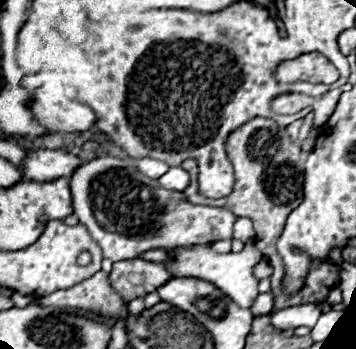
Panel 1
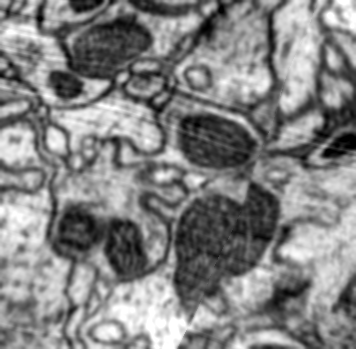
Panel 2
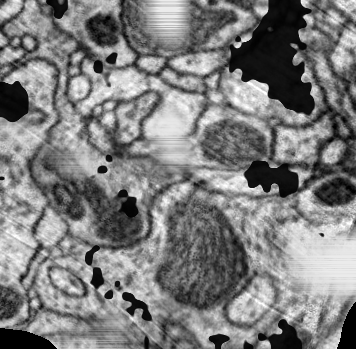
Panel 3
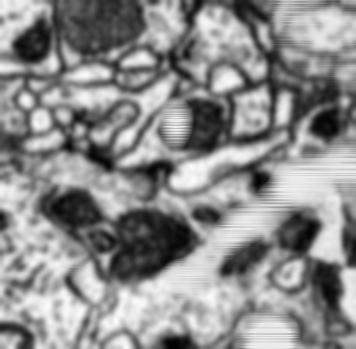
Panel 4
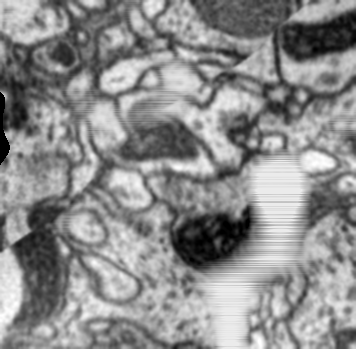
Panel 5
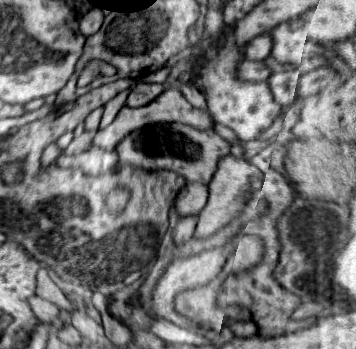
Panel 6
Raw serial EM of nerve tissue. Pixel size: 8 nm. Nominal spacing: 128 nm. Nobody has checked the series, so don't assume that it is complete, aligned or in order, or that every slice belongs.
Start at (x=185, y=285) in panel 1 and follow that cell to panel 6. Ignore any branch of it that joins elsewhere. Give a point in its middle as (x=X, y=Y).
(x=31, y=47)

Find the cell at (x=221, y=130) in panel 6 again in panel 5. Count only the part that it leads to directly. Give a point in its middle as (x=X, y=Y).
(x=149, y=80)

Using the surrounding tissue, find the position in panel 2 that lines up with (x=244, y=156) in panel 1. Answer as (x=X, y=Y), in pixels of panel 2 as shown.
(x=143, y=234)

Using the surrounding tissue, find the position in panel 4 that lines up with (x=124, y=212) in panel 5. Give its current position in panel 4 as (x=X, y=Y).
(x=201, y=199)

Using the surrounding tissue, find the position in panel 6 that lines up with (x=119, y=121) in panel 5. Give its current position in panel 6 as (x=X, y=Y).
(x=231, y=154)

